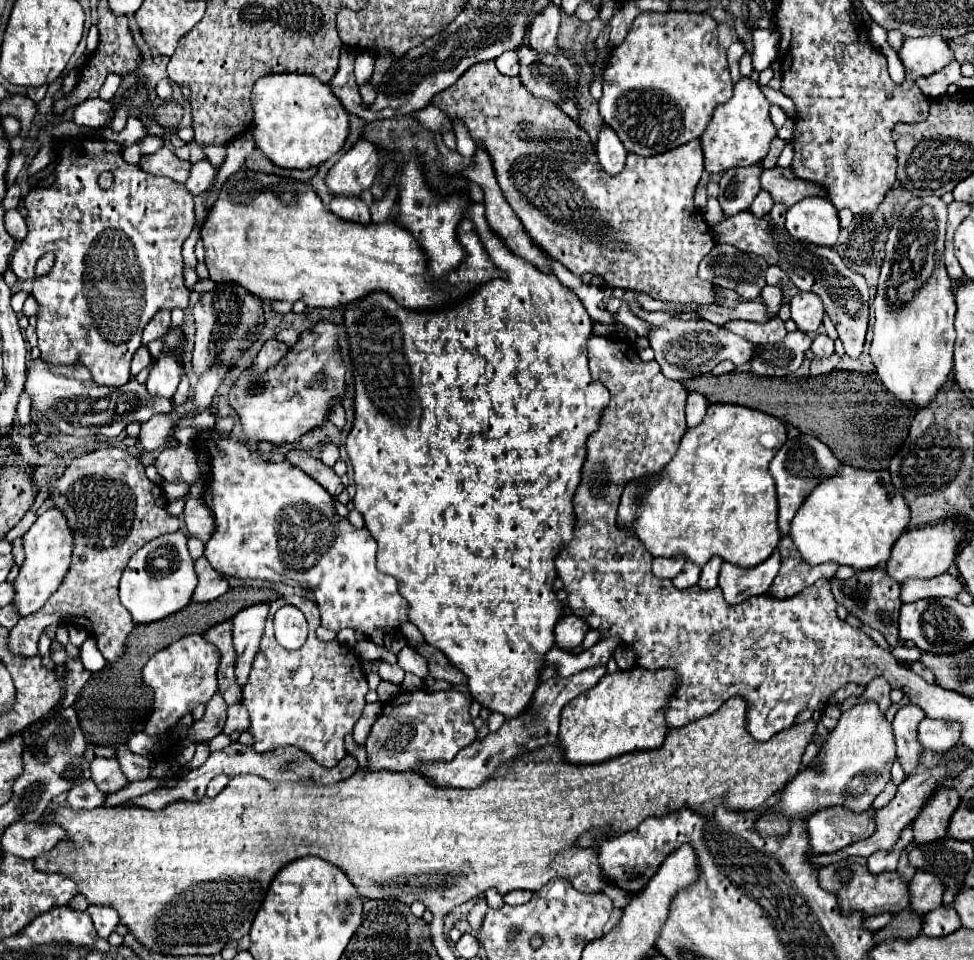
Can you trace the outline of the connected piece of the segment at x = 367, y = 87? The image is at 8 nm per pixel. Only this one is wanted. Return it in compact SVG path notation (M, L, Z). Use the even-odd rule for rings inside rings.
M368 79L368 81L362 83L358 89L360 89L360 95L362 95L362 101L368 103L368 105L372 105L374 99L376 99L376 91L378 91L378 89L372 85L372 81Z

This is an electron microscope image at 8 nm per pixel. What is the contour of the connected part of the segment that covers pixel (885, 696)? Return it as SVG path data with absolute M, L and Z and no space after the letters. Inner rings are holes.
M882 677L870 681L870 685L866 687L864 695L860 695L858 699L872 699L880 705L880 711L886 713L886 709L890 707L890 683L888 681L882 681Z

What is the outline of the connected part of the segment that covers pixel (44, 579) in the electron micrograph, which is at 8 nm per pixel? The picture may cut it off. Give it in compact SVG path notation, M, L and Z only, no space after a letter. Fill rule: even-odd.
M50 507L34 521L34 525L22 537L22 543L24 543L26 559L24 565L20 567L18 579L14 581L14 589L16 589L14 605L20 617L36 613L50 599L50 595L60 587L64 575L68 573L68 565L74 549L74 537L70 533L66 517L62 517L62 511Z

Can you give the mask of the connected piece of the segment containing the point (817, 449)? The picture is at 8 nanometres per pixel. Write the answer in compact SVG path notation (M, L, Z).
M802 435L802 441L794 441L794 445L786 445L786 455L776 455L770 463L770 473L776 481L778 491L778 525L780 533L790 533L790 521L794 519L794 513L800 509L802 501L812 493L814 487L818 487L826 477L832 477L842 467L842 461L834 457L834 453L816 437Z

